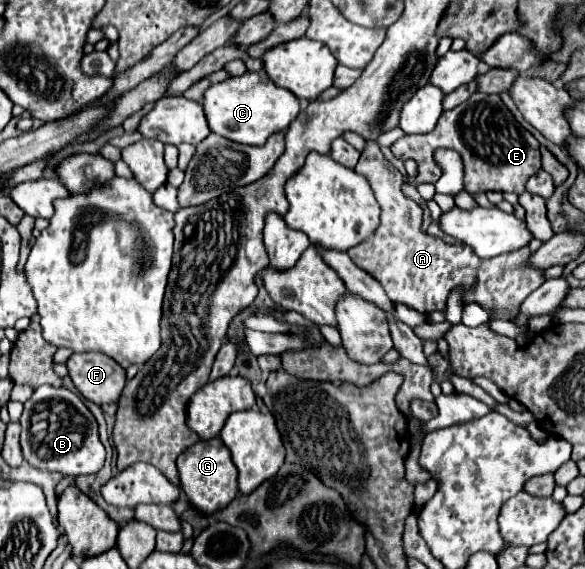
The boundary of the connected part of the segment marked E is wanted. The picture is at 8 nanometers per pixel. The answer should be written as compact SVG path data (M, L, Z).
M474 93L468 101L462 105L444 111L440 115L440 123L436 123L434 131L426 135L404 135L400 137L390 149L398 159L414 159L418 163L418 173L416 177L408 177L410 185L420 185L420 183L436 183L440 179L440 167L434 161L434 151L436 149L454 149L460 153L462 163L464 163L464 189L472 195L478 193L488 193L488 191L512 191L516 195L522 195L526 191L526 181L540 169L540 143L534 139L530 131L526 131L514 115L508 111L508 107L502 103L498 95L488 95L488 93Z

